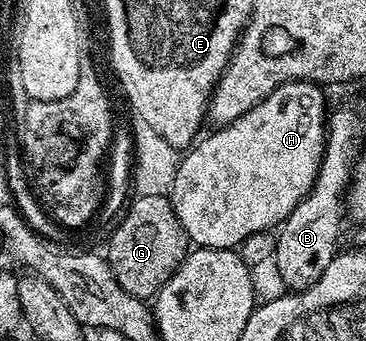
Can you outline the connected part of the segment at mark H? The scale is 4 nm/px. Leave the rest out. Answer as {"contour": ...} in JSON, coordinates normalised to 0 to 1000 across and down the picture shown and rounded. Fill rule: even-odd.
{"contour":[[[839,235],[773,243],[724,296],[708,299],[678,331],[661,334],[648,355],[617,361],[607,372],[590,375],[590,387],[560,408],[546,405],[497,457],[481,513],[475,513],[475,537],[467,543],[462,581],[475,607],[475,622],[484,625],[486,645],[495,648],[500,677],[508,680],[514,704],[530,721],[604,727],[609,733],[650,727],[656,713],[664,713],[672,695],[689,692],[691,683],[743,674],[762,657],[770,657],[784,642],[790,625],[809,610],[811,598],[842,572],[855,540],[861,540],[863,513],[874,496],[874,475],[883,469],[883,443],[891,431],[893,328],[888,331],[888,296],[880,267],[885,264],[869,246],[842,243]]]}

